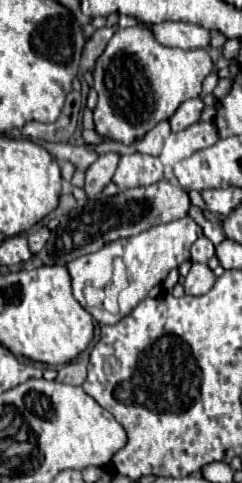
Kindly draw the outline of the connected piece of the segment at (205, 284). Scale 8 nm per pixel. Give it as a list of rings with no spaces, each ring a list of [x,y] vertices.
[[[193,263],[189,275],[185,277],[183,287],[185,287],[187,295],[203,295],[203,293],[207,293],[213,287],[213,283],[215,283],[213,271],[207,265]]]

